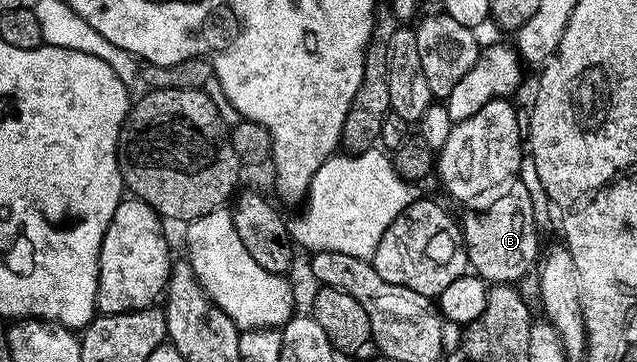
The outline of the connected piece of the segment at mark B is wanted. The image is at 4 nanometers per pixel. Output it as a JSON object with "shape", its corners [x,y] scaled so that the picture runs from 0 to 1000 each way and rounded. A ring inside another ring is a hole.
{"shape":[[[816,494],[797,503],[774,550],[757,588],[743,577],[724,599],[733,715],[738,746],[769,790],[805,787],[829,754],[830,738],[837,738],[845,713],[846,613],[837,594],[834,539],[827,539],[827,517],[821,517]]]}

